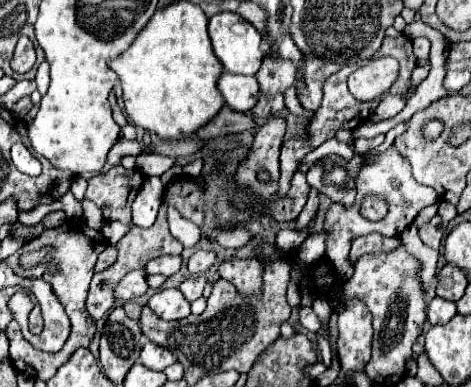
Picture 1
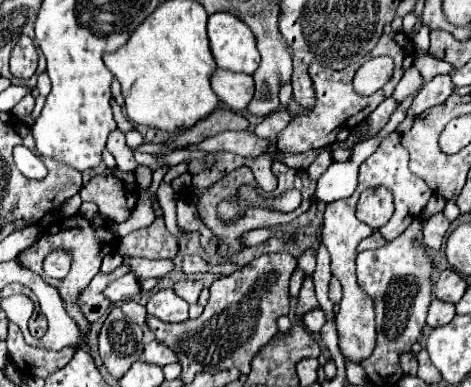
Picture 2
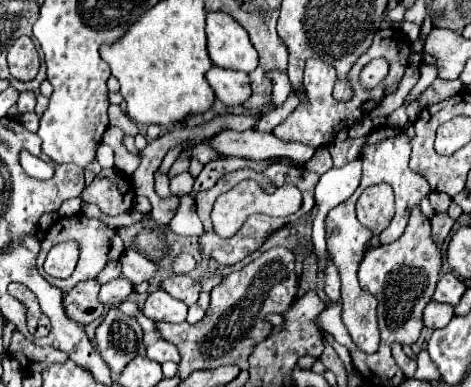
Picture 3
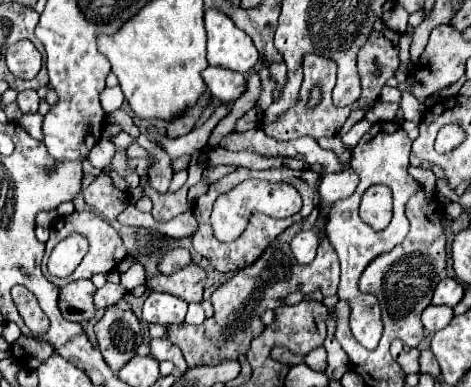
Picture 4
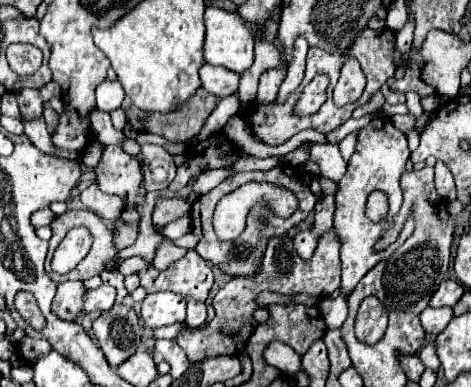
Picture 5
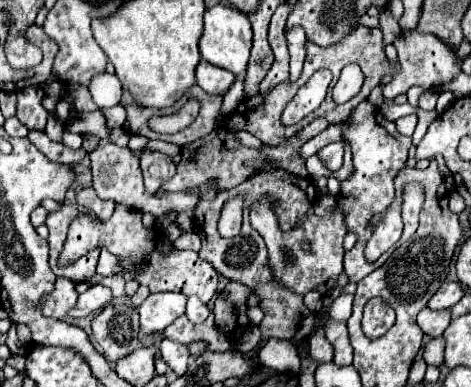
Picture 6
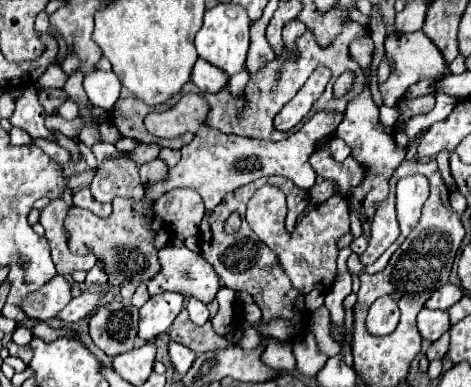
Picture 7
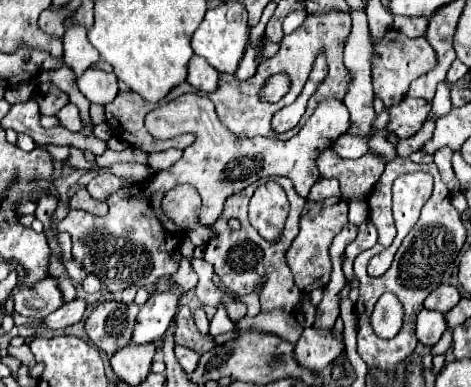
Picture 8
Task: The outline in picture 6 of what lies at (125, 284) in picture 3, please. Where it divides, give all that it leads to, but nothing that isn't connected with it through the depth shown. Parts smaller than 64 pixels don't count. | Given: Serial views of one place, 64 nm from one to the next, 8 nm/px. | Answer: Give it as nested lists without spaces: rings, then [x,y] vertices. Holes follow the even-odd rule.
[[[96,284],[90,290],[86,290],[84,294],[80,294],[76,308],[72,308],[72,312],[68,316],[72,316],[72,318],[84,318],[90,312],[96,312],[96,310],[108,306],[110,302],[112,302],[112,290],[106,288],[106,286],[102,286],[102,284]]]

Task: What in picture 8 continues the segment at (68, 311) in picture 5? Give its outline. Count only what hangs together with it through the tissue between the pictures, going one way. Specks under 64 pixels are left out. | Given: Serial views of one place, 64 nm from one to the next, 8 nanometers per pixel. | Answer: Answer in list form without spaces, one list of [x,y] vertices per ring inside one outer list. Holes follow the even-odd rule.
[[[52,276],[28,288],[16,286],[12,290],[12,296],[14,296],[14,308],[18,314],[26,318],[38,318],[38,320],[44,320],[64,304],[58,278],[52,278]]]

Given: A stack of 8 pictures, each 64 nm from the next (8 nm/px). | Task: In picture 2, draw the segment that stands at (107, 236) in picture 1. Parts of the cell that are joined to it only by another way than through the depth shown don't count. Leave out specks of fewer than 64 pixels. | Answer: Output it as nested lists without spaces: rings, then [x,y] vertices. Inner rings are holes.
[[[162,168],[162,170],[156,170],[156,172],[152,174],[152,184],[150,184],[148,192],[146,192],[146,190],[140,192],[138,202],[136,202],[136,208],[134,208],[132,216],[130,216],[126,222],[122,222],[122,224],[106,224],[106,230],[110,230],[110,232],[116,236],[116,240],[124,238],[126,234],[130,234],[130,232],[134,232],[134,230],[148,228],[148,226],[154,222],[154,218],[156,218],[156,214],[154,214],[154,204],[158,202],[156,190],[158,190],[158,186],[160,186],[162,176],[166,174],[166,170],[168,170],[168,168]]]

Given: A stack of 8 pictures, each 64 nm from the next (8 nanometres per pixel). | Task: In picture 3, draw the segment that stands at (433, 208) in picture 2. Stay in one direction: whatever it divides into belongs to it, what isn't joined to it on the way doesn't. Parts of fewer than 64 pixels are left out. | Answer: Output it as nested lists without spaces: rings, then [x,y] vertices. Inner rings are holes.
[[[432,192],[430,194],[430,204],[432,204],[434,212],[446,212],[448,206],[450,206],[450,202],[452,202],[452,198],[448,198],[448,196],[440,194],[440,192]]]

